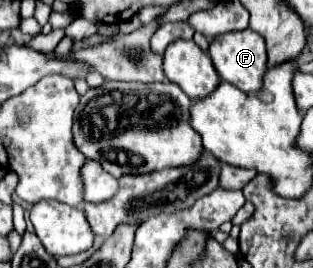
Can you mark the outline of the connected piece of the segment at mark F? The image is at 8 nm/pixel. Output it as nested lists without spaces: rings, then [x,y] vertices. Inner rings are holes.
[[[244,29],[244,31],[224,33],[210,41],[208,55],[210,55],[216,71],[220,73],[222,81],[232,83],[234,87],[238,87],[244,93],[250,93],[250,91],[254,93],[264,87],[264,75],[268,71],[268,57],[266,57],[266,43],[256,31]]]

